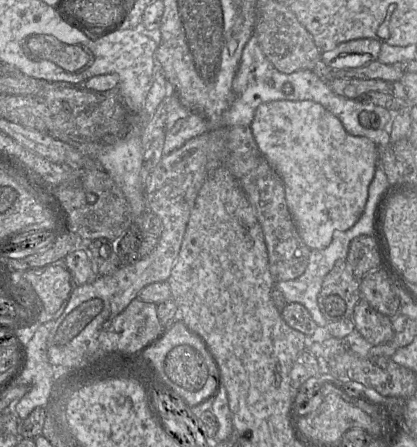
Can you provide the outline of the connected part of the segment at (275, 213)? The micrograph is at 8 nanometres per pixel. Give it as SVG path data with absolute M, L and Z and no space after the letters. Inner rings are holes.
M233 126L230 128L212 128L186 142L179 149L164 155L149 175L145 187L147 208L156 214L163 226L155 249L145 258L135 263L120 267L114 274L98 276L92 283L77 286L73 289L62 315L54 320L54 325L47 339L47 355L50 363L65 367L74 367L97 356L97 340L112 321L138 297L141 290L152 283L167 282L172 268L178 258L183 237L191 211L198 193L213 170L224 165L235 177L251 204L262 228L268 253L269 270L275 283L294 280L306 270L310 249L302 241L289 213L283 182L267 159L260 152L249 126Z

